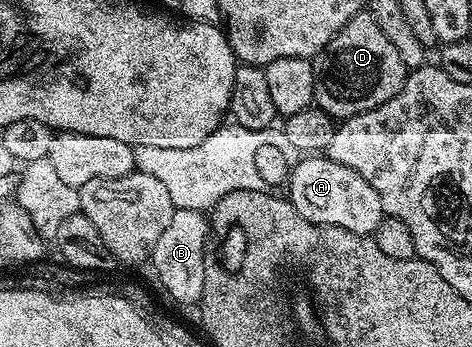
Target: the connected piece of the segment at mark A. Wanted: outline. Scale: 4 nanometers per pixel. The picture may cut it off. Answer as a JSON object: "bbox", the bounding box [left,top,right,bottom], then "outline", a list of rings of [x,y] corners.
{"bbox":[288,156,384,235],"outline":[[[302,156],[297,160],[288,179],[288,197],[299,216],[317,226],[348,228],[350,234],[373,235],[384,217],[382,205],[376,188],[360,172],[325,156]]]}

